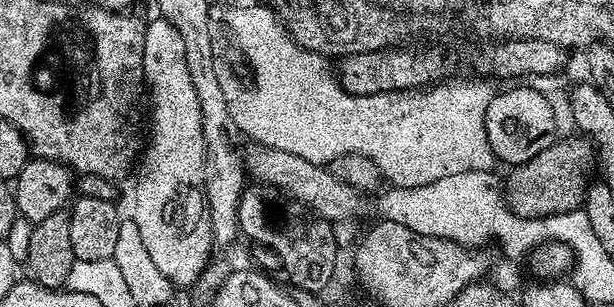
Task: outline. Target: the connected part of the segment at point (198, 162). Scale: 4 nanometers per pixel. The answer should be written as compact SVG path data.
M154 17L146 23L146 32L144 33L144 80L145 86L148 88L148 103L150 99L150 107L154 110L154 132L149 132L149 142L145 144L144 150L140 155L140 166L137 168L138 184L134 187L134 219L140 234L144 239L145 248L148 249L149 256L152 257L157 269L164 273L164 277L170 281L175 288L186 287L193 288L194 282L200 277L200 273L204 273L204 269L212 261L210 250L216 247L214 242L214 234L212 233L212 225L210 224L210 208L206 206L206 193L204 190L204 176L206 173L206 142L204 141L204 133L202 132L202 114L200 113L200 97L196 95L196 85L192 83L192 73L188 69L188 57L184 53L184 41L180 41L180 33L176 33L174 26L166 19Z

